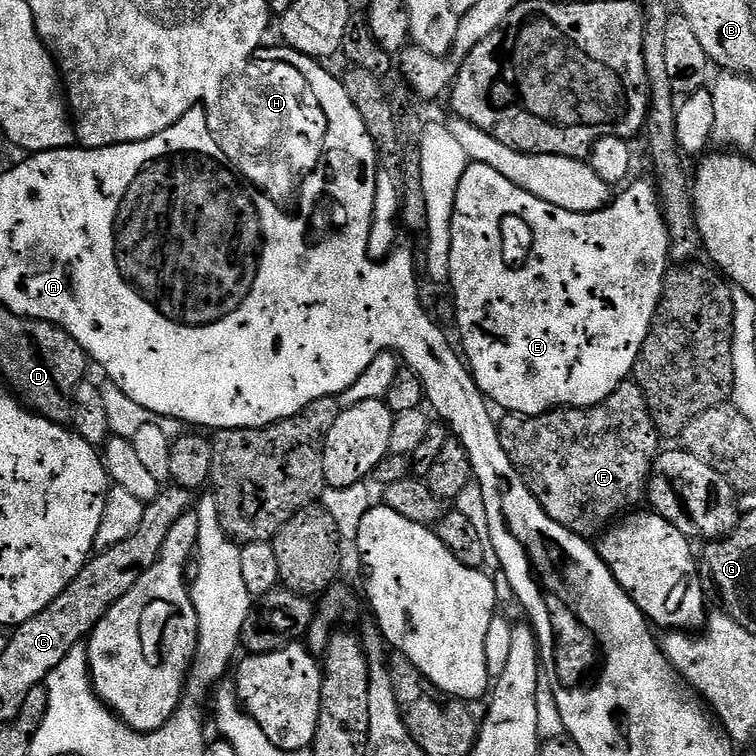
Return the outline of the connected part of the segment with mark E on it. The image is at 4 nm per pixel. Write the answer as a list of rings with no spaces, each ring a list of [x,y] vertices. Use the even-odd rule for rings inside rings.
[[[469,163],[466,174],[462,174],[462,182],[458,182],[458,194],[454,198],[448,284],[450,289],[452,288],[452,300],[456,303],[456,324],[460,327],[460,340],[464,343],[462,352],[466,363],[476,379],[477,386],[497,409],[504,408],[500,410],[505,413],[517,412],[523,416],[537,416],[554,408],[589,408],[602,403],[633,375],[636,359],[646,342],[648,331],[652,329],[652,319],[656,316],[656,307],[660,305],[664,293],[664,277],[668,275],[672,251],[672,239],[668,237],[668,221],[657,185],[652,185],[648,180],[634,180],[607,208],[600,208],[597,212],[571,212],[562,210],[562,206],[542,202],[542,198],[514,186],[510,178],[502,178],[498,170],[485,164]],[[508,220],[517,220],[518,223],[524,224],[525,230],[528,231],[528,253],[525,254],[524,260],[515,260],[512,257],[516,252],[516,236],[512,232],[504,236],[504,227],[507,226]]]

